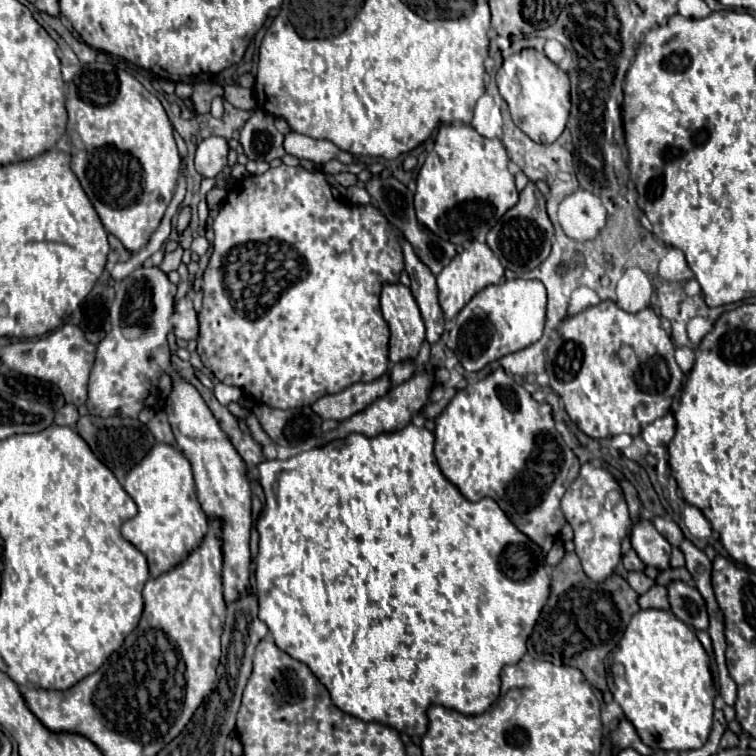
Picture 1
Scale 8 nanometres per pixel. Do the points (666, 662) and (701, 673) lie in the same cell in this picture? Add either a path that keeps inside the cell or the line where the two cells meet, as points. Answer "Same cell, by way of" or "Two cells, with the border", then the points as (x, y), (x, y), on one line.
Same cell, by way of (701, 662)

